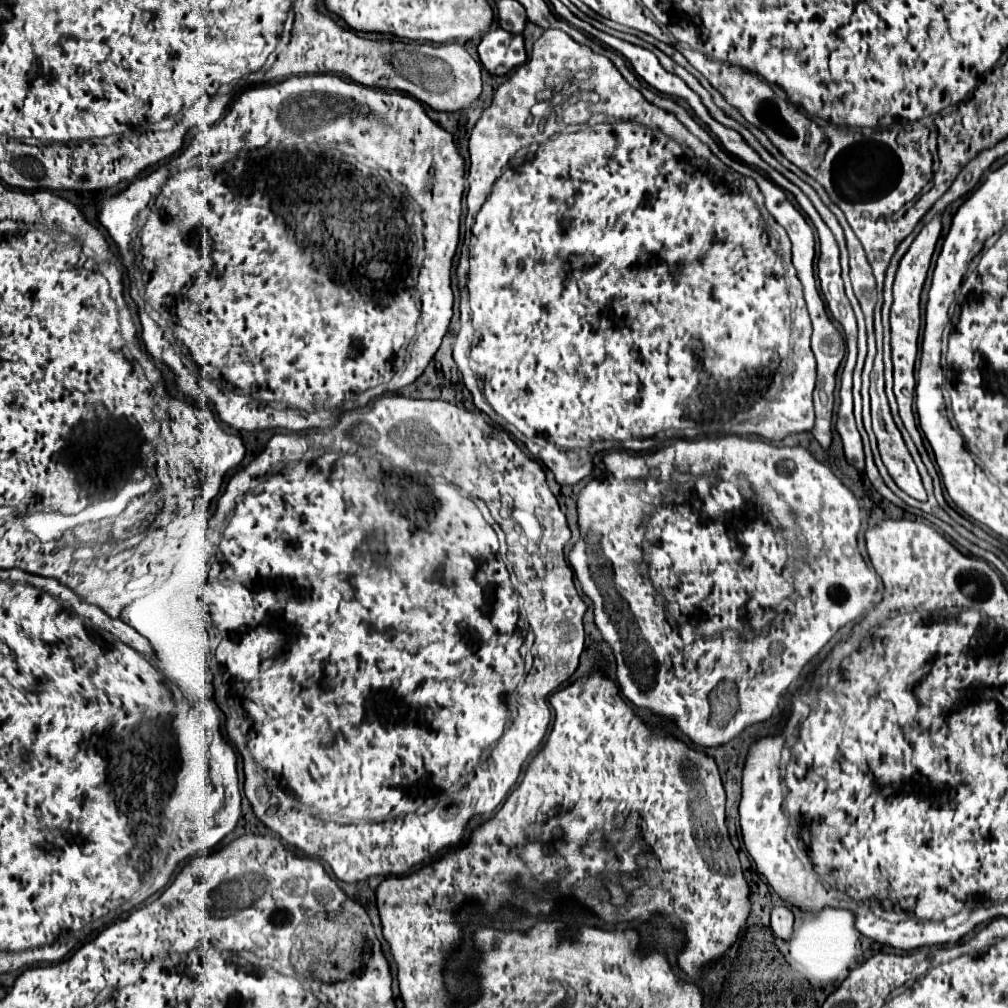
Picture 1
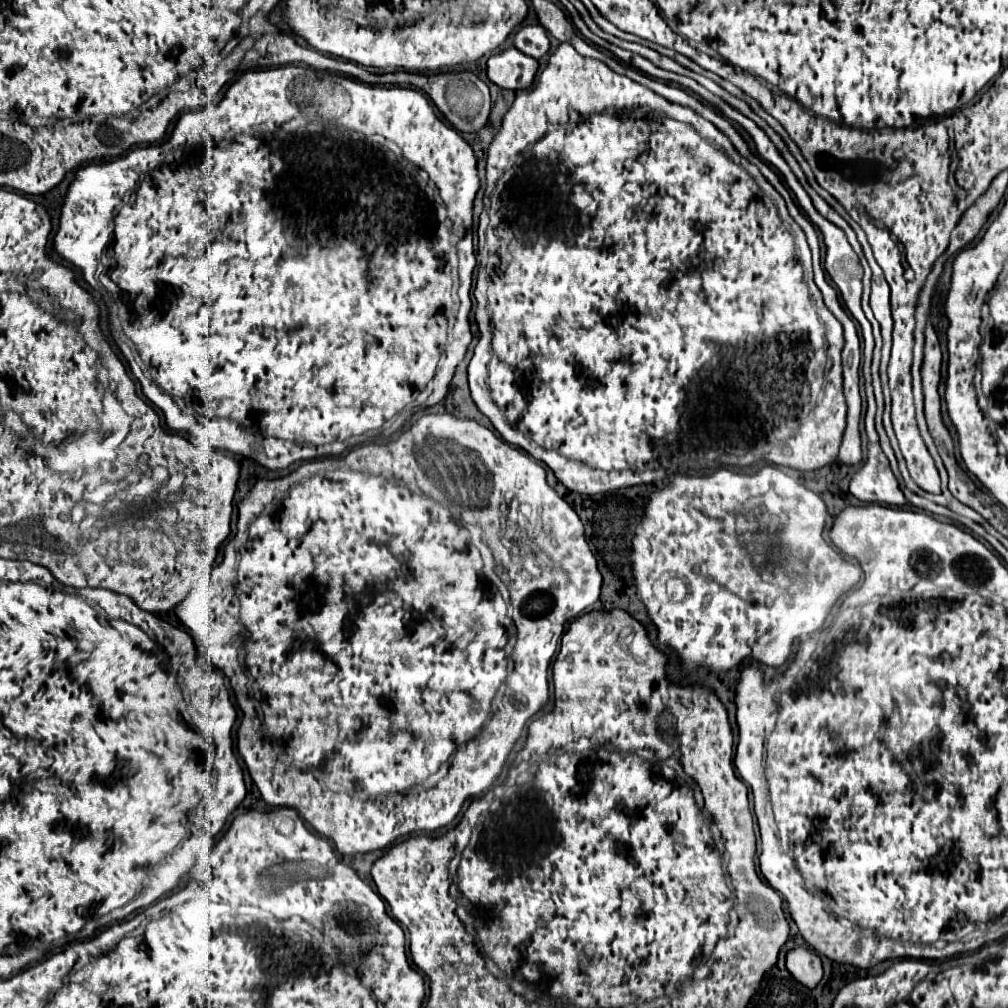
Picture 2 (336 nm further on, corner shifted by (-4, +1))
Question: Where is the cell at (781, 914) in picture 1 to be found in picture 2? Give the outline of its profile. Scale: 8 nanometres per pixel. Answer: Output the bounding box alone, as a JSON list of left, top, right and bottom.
[787,945,823,989]

